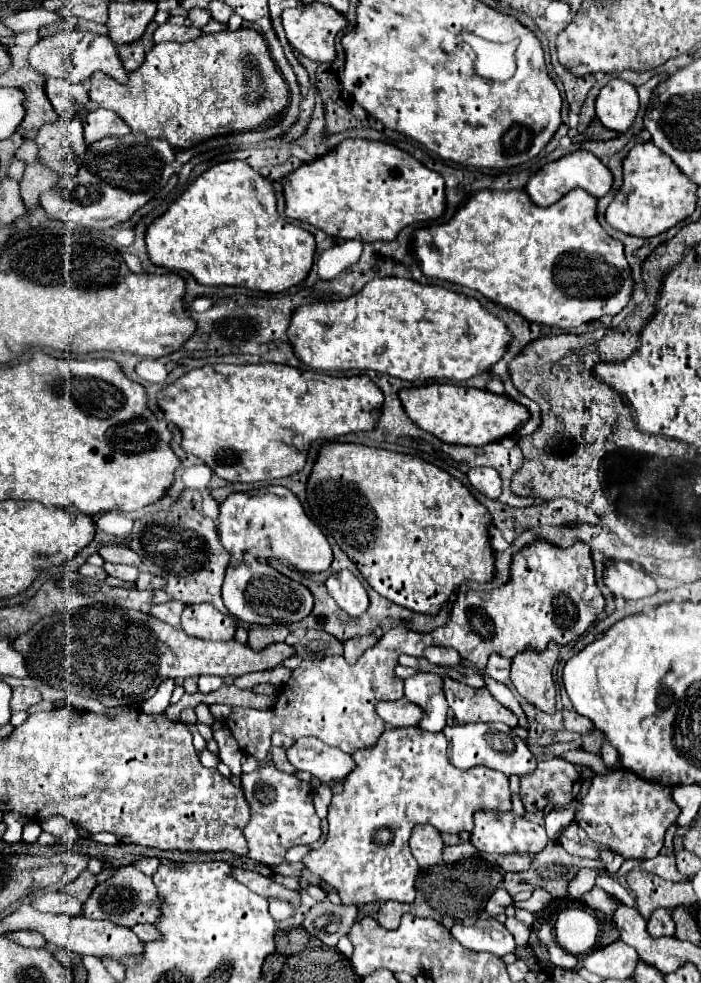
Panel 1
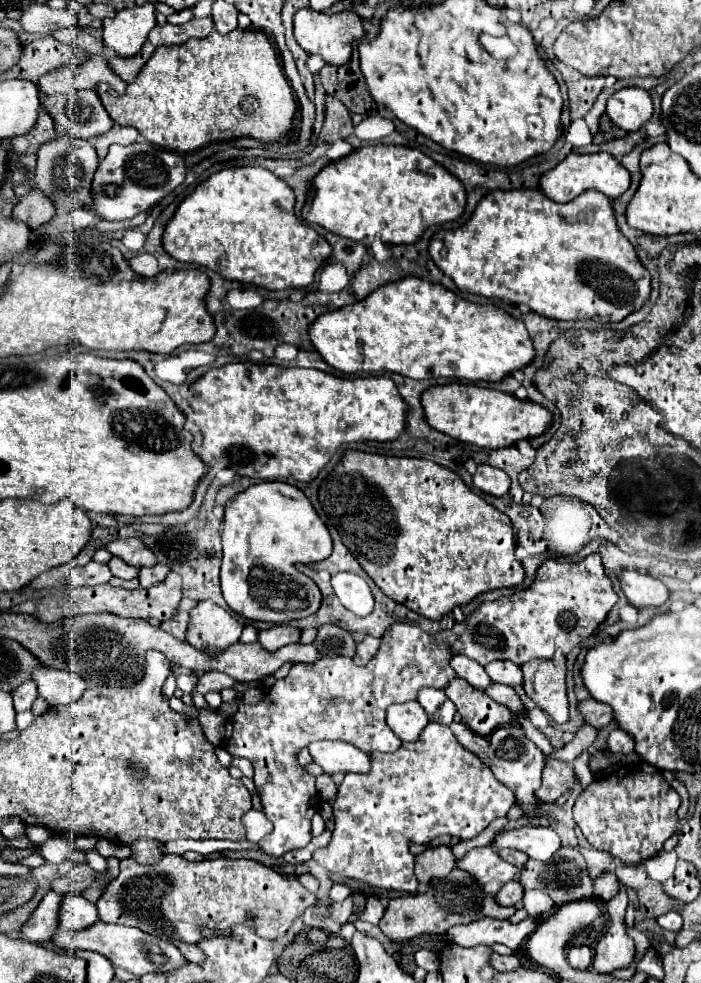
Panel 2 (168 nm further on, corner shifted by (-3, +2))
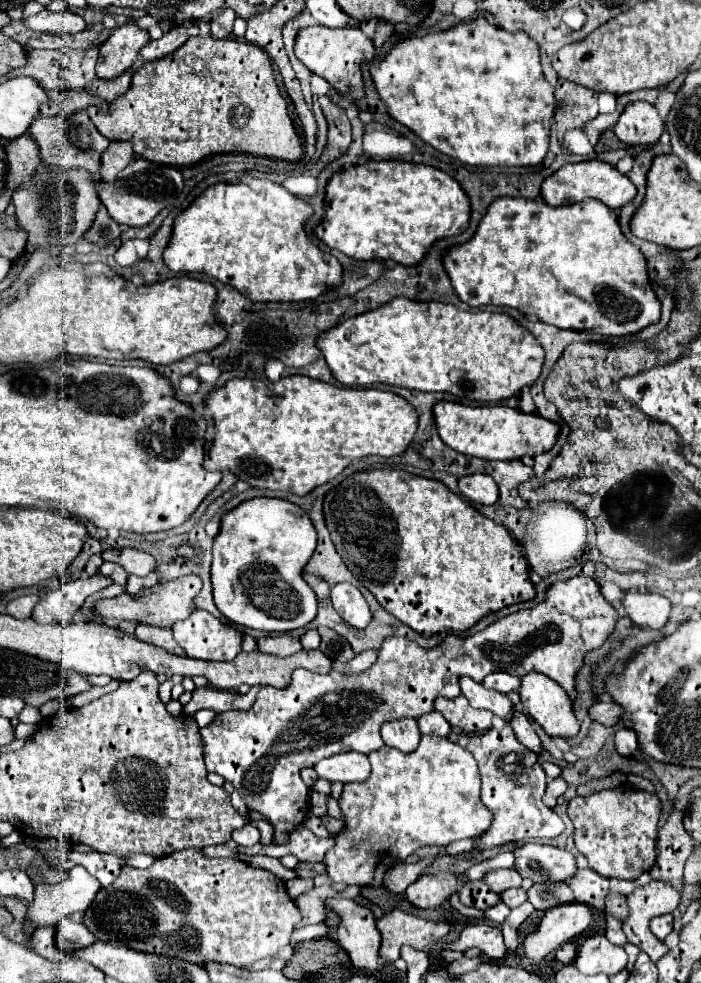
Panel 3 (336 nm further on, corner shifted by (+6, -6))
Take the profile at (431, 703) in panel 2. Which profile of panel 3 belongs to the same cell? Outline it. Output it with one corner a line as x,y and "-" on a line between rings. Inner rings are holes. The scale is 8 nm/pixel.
427,712
417,718
421,734
437,734
437,736
447,736
451,732
451,724
445,720
441,712

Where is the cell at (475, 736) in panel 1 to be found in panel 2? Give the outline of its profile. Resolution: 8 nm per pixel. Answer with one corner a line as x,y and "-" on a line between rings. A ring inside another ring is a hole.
452,724
452,728
454,728
460,744
464,744
464,748
470,748
476,756
480,756
490,766
496,780
502,782
508,790
512,790
516,794
516,804
522,808
524,816
540,818
542,802
538,802
538,798
534,796
534,790
538,790
542,784
542,770
546,766
546,756
530,740
526,740
524,736
516,736
520,728
508,724
508,726
500,726
496,732
492,732
488,736
478,736
464,724

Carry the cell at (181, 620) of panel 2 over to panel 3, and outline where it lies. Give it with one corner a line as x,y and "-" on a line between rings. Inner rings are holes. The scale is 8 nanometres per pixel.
139,624
135,628
135,636
147,644
155,644
155,646
161,646
165,648
167,652
171,654
177,654
177,656
185,656
183,648
177,646
177,642
173,640
173,634
171,630
163,630
163,628
153,628
153,626
145,626
145,624

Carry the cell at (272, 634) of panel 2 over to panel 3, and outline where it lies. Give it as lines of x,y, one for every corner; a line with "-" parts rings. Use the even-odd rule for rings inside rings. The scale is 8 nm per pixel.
277,634
277,636
265,636
257,640
257,650
263,654
275,654
275,656
293,656
301,650
301,642
289,634

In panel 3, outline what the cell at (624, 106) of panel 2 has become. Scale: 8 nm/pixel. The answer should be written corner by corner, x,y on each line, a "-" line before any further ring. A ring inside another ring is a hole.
629,102
617,118
613,132
625,144
655,144
665,132
665,124
649,102

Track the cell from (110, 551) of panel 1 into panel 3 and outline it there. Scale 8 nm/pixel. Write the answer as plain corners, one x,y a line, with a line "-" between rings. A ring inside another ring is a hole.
123,548
123,550
103,550
101,558
105,562
113,562
125,568
127,574
135,576
147,576
155,570
155,558
143,550
135,548

